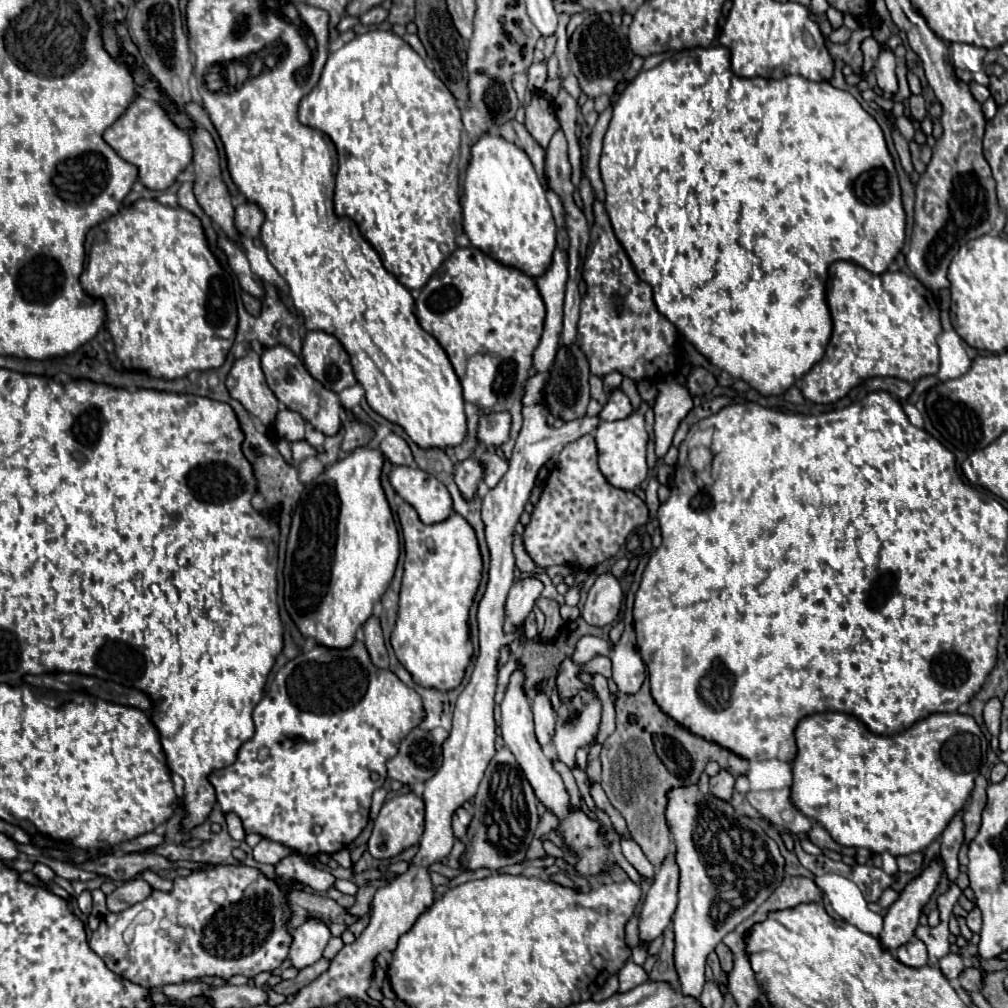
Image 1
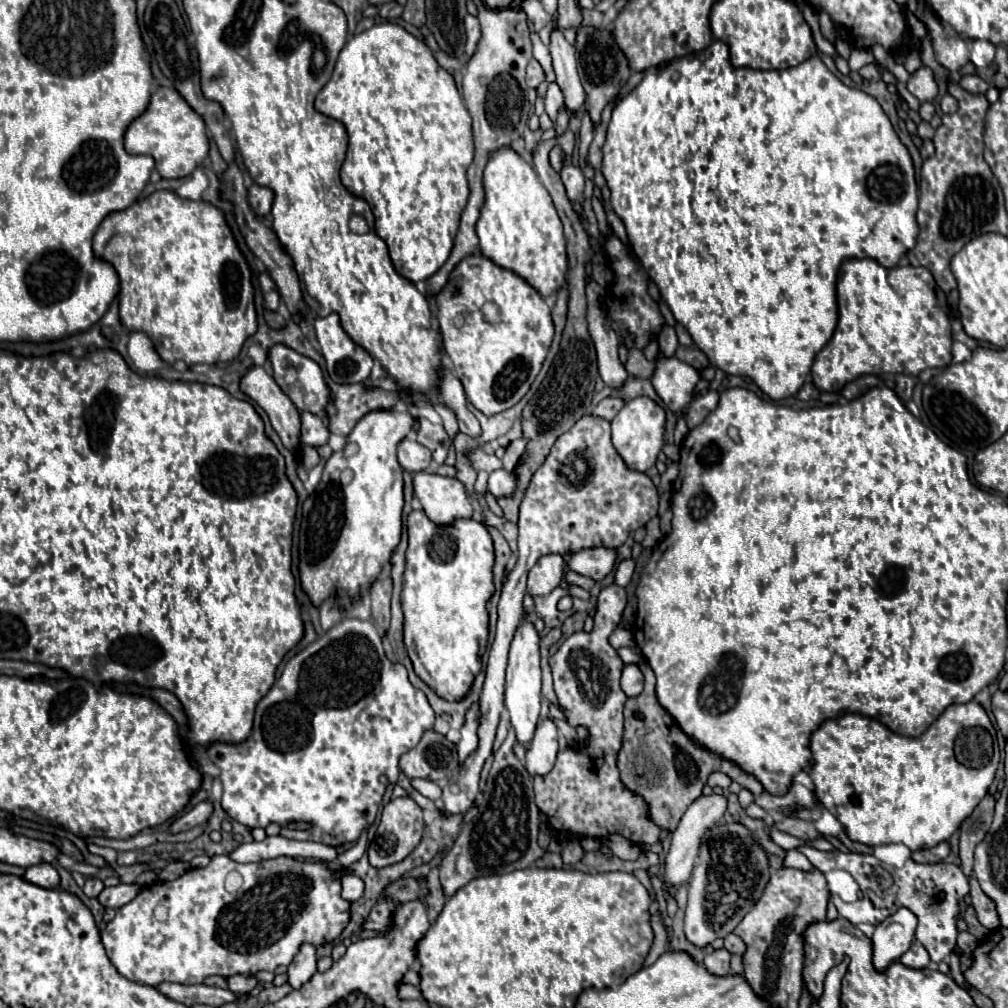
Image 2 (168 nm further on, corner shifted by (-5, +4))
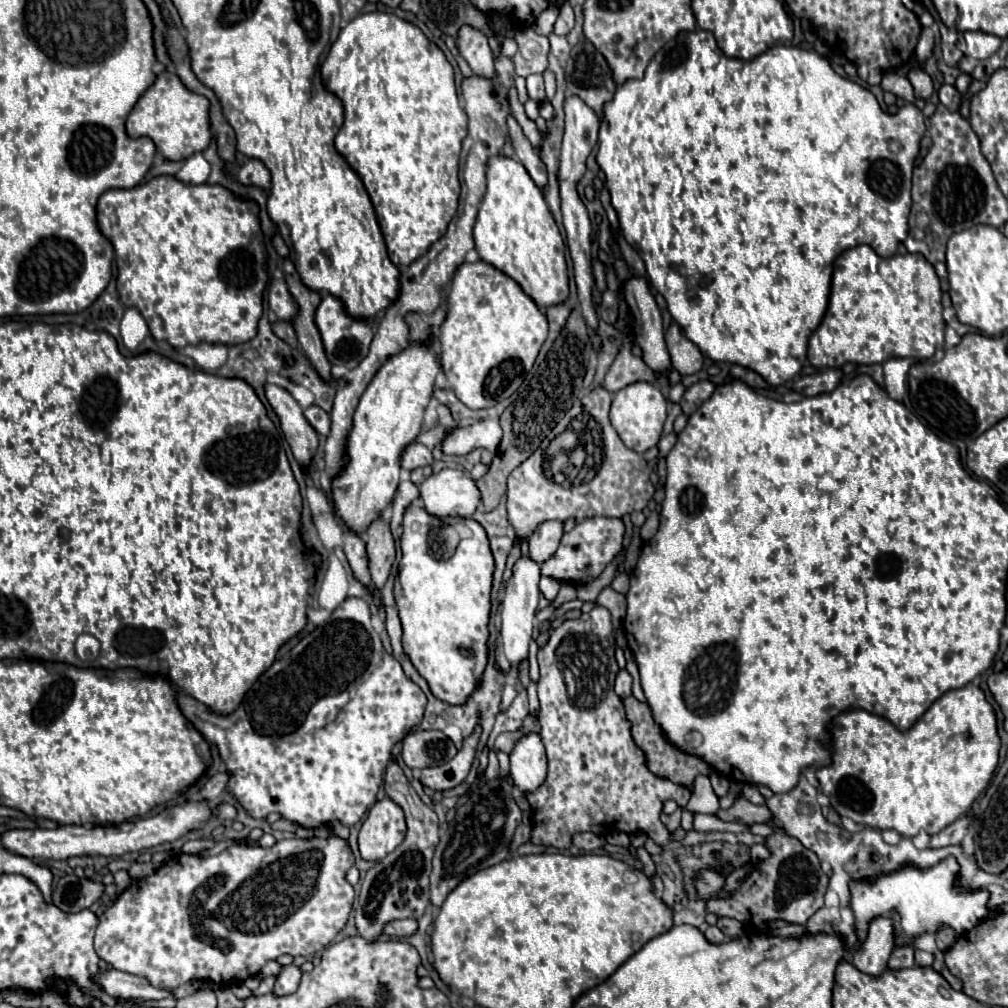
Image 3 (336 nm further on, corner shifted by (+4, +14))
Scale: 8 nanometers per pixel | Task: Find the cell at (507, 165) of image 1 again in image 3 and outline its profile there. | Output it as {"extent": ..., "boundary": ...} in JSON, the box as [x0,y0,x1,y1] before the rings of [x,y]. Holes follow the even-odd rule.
{"extent":[473,155,569,309],"boundary":[[[505,155],[487,161],[487,191],[473,227],[473,239],[479,257],[515,279],[539,307],[545,309],[567,299],[569,279],[563,237],[541,189],[519,161]]]}

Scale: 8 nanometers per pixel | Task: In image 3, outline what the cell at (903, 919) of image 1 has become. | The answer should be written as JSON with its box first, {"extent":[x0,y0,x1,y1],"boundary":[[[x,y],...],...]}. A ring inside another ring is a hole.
{"extent":[849,915,895,975],"boundary":[[[879,915],[869,923],[865,941],[849,955],[851,963],[869,975],[881,975],[887,969],[891,951],[895,949],[893,917]]]}

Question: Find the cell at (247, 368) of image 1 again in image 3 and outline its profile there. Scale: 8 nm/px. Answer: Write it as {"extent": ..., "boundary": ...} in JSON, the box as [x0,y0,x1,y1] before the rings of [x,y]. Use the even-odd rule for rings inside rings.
{"extent":[265,383,319,467],"boundary":[[[265,383],[265,395],[267,395],[267,401],[273,407],[275,415],[279,417],[281,431],[283,431],[295,459],[305,467],[317,449],[319,435],[307,423],[307,419],[303,417],[303,409],[297,405],[297,401],[291,397],[289,391],[285,391],[283,387]]]}

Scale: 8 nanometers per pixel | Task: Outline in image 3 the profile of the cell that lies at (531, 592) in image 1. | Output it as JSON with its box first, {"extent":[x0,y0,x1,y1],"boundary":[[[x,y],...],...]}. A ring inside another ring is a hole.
{"extent":[529,521,563,565],"boundary":[[[559,521],[541,523],[535,529],[533,537],[529,539],[529,557],[539,565],[543,565],[543,561],[549,561],[559,547],[561,535],[563,535],[563,523]]]}

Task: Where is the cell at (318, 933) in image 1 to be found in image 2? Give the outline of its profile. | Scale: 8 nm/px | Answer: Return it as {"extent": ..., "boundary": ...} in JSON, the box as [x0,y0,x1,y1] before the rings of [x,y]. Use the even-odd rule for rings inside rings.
{"extent":[288,945,316,989],"boundary":[[[302,945],[300,953],[288,965],[288,983],[292,989],[300,989],[316,973],[316,947]]]}

